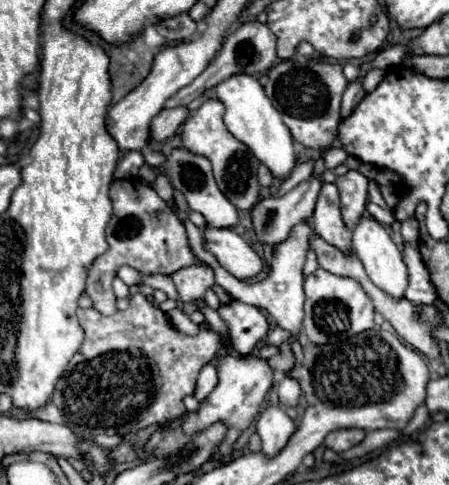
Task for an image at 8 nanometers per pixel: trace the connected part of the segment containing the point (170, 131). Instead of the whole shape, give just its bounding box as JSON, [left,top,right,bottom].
[150,107,188,143]

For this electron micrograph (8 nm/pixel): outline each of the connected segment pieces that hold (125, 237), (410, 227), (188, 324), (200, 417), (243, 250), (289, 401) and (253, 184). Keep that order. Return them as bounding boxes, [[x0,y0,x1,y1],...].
[[86,179,196,315],[401,217,420,244],[166,309,200,335],[146,355,274,459],[204,227,262,279],[278,377,302,407],[182,99,258,209]]

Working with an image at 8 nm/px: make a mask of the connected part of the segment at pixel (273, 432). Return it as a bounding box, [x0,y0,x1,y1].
[256,407,296,459]

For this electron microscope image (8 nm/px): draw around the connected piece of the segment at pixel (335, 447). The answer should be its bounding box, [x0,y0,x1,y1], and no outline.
[324,429,366,453]

